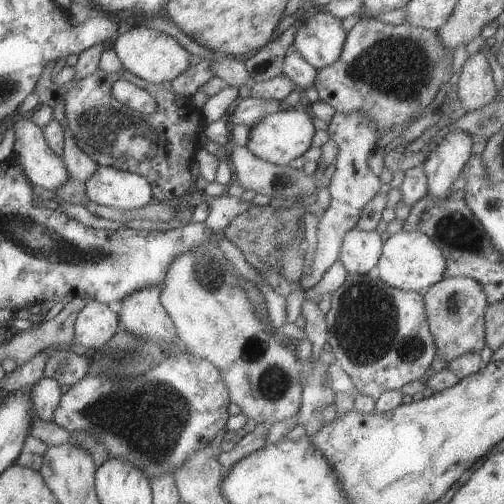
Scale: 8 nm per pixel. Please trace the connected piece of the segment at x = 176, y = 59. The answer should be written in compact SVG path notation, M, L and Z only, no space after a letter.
M135 24L131 30L117 34L112 45L122 68L150 83L172 81L190 63L189 53L177 43L177 39L163 31L147 28L141 24Z

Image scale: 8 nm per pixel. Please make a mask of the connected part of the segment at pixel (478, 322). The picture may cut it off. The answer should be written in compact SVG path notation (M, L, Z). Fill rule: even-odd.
M443 277L421 293L429 332L436 354L445 362L468 352L480 352L485 346L484 308L487 306L483 287L469 277Z

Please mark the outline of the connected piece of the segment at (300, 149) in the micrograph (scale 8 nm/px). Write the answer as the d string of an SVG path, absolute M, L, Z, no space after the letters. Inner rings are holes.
M305 107L285 109L262 116L249 129L248 139L244 146L253 156L261 160L274 165L287 165L293 158L301 156L310 147L309 144L315 130L310 116L305 113Z

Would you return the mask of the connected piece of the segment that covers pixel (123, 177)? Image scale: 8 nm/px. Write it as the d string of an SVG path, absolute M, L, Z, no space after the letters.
M98 166L83 184L89 201L116 209L139 208L152 196L143 176L110 166Z

